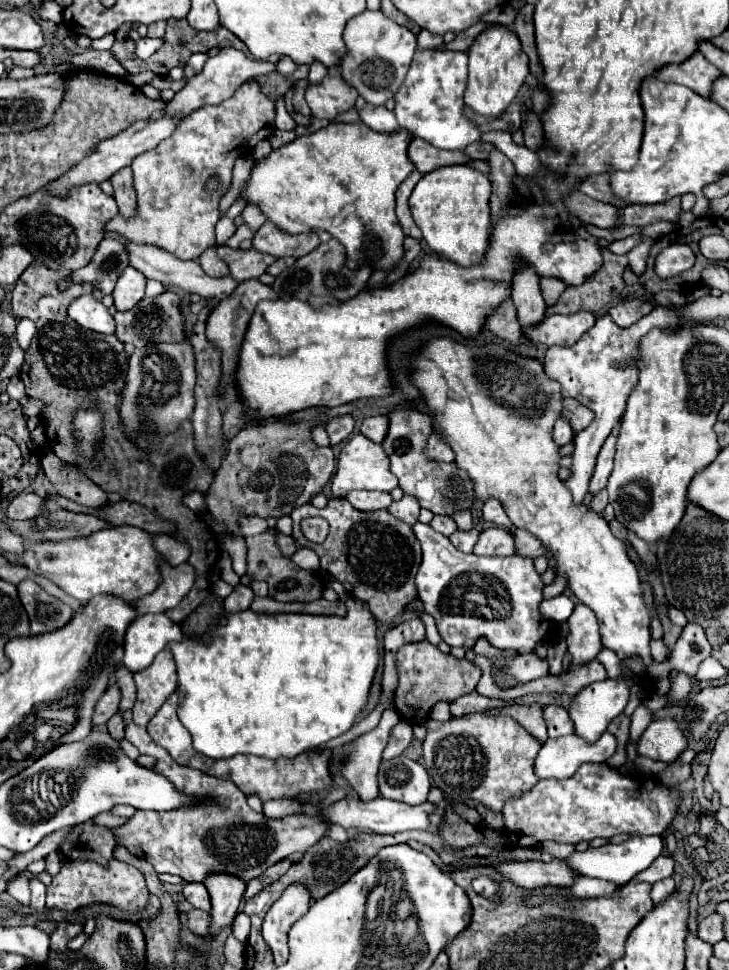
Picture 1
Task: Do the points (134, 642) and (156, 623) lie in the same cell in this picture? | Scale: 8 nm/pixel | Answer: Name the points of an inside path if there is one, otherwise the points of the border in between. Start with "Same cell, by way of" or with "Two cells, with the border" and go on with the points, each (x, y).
Same cell, by way of (131, 632), (153, 631)

